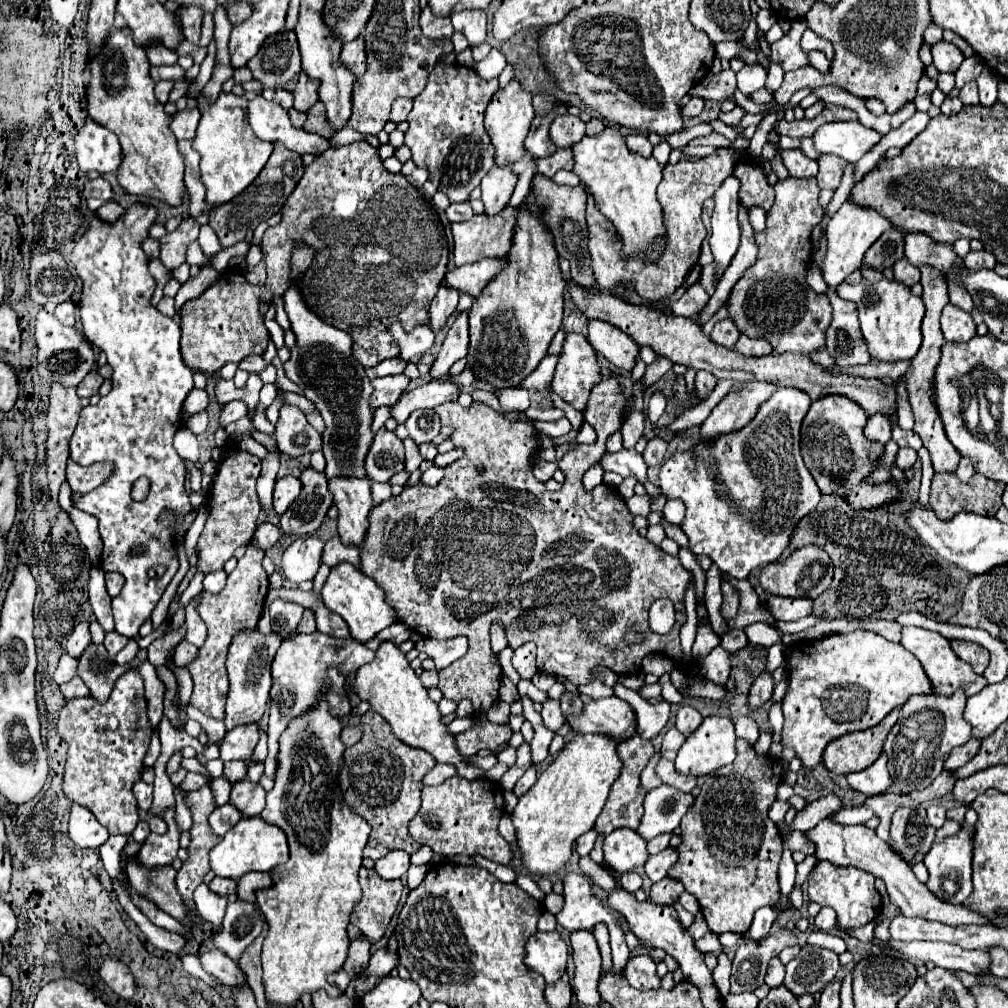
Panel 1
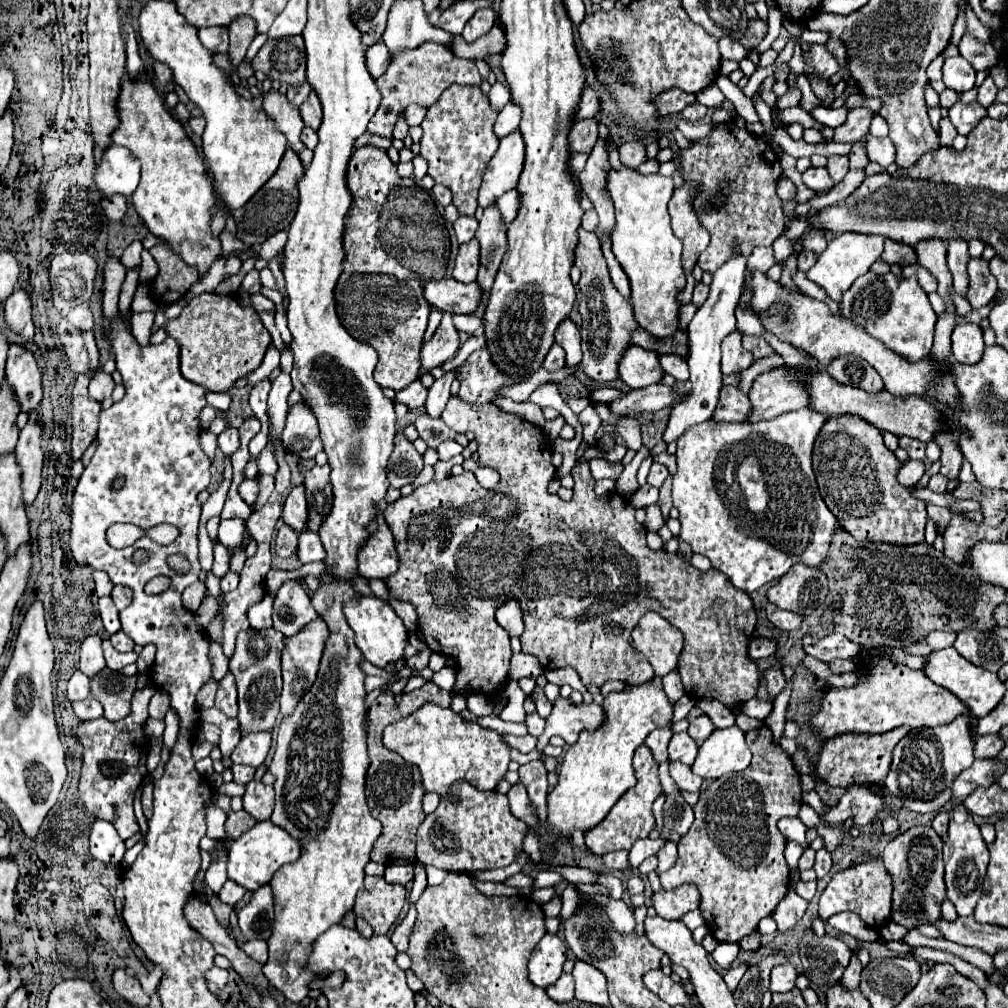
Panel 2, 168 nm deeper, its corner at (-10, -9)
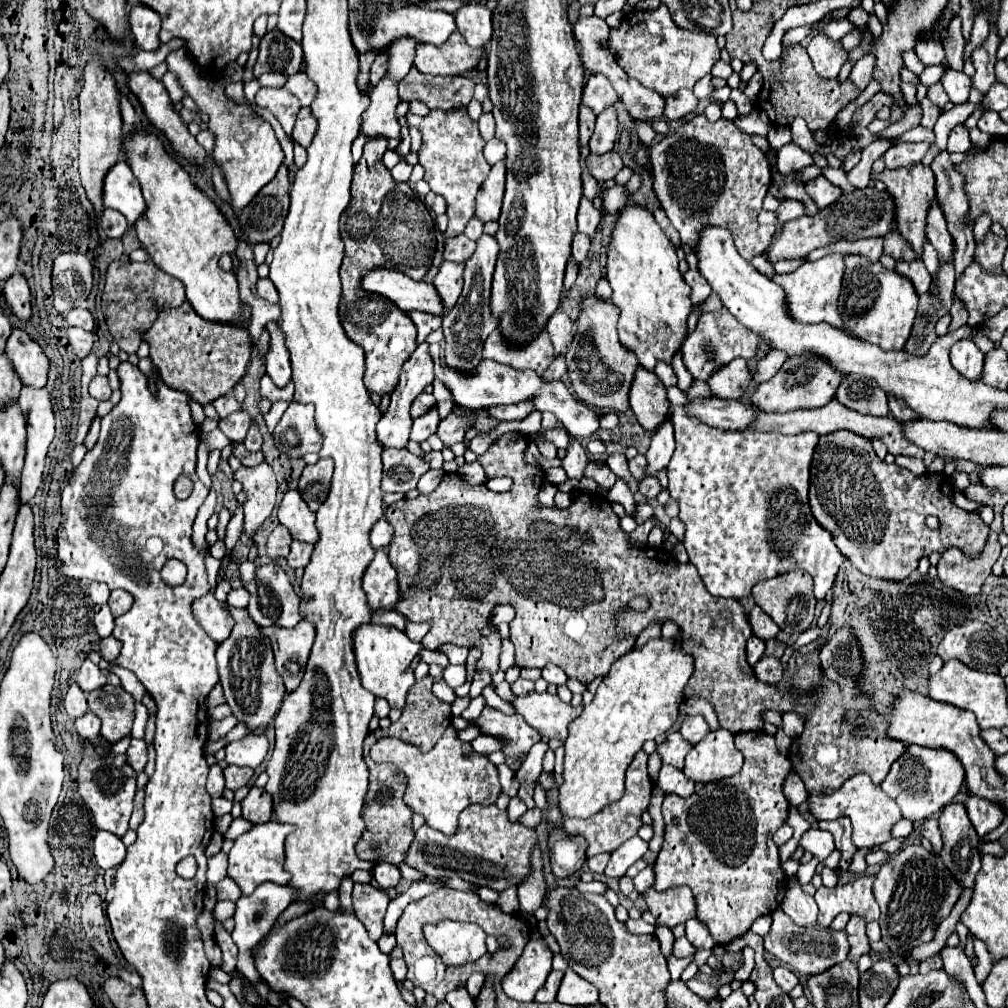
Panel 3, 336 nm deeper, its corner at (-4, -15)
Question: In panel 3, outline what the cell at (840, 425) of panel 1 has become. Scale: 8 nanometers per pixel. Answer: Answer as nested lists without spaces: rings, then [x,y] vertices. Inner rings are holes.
[[[834,431],[828,435],[822,435],[814,459],[812,459],[812,479],[810,479],[810,507],[814,519],[832,533],[836,547],[840,553],[852,561],[864,575],[874,579],[886,579],[886,581],[904,581],[916,567],[918,561],[934,551],[944,553],[950,547],[960,549],[966,557],[974,559],[982,553],[982,547],[988,539],[988,525],[980,519],[976,511],[968,513],[962,511],[952,503],[952,495],[956,491],[954,481],[946,473],[924,473],[922,477],[916,477],[914,473],[900,469],[896,463],[888,465],[872,449],[872,441],[866,437],[860,437],[852,431]],[[928,515],[938,517],[940,527],[928,529],[924,519]]]

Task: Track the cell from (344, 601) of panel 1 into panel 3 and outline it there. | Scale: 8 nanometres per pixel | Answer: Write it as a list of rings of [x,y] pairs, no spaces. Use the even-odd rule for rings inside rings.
[[[374,623],[358,627],[354,635],[354,651],[364,689],[376,697],[386,699],[392,709],[404,709],[406,693],[414,683],[414,669],[410,667],[410,663],[416,657],[416,653],[420,653],[420,649],[422,649],[420,643],[410,641],[406,633],[394,627],[382,627]]]

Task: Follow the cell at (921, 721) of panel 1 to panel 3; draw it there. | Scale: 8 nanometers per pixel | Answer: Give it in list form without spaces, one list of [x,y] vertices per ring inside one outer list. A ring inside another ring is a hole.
[[[908,745],[906,753],[892,765],[890,773],[884,779],[882,791],[896,801],[896,805],[902,811],[902,817],[910,821],[924,821],[928,817],[934,817],[940,809],[944,809],[962,789],[964,785],[964,767],[958,763],[958,757],[954,757],[946,749],[926,749],[918,745]]]

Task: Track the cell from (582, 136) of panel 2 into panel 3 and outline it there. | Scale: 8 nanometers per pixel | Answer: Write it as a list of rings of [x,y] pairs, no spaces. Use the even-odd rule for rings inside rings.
[[[582,103],[580,105],[580,145],[588,145],[594,133],[594,121],[596,121],[596,115],[590,111],[590,107]]]

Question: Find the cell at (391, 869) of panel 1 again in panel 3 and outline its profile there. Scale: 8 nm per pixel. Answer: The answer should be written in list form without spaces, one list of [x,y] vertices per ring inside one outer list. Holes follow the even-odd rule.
[[[378,863],[374,869],[374,879],[378,881],[378,885],[384,887],[394,887],[400,881],[400,871],[396,865],[390,863]]]

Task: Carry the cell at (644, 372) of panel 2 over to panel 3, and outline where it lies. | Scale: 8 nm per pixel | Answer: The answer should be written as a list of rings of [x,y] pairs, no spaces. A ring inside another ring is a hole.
[[[638,367],[630,389],[630,409],[638,423],[650,433],[670,419],[670,401],[666,397],[666,389],[652,371]]]

